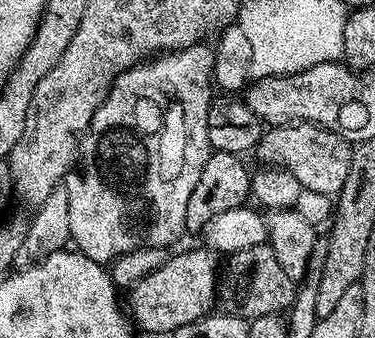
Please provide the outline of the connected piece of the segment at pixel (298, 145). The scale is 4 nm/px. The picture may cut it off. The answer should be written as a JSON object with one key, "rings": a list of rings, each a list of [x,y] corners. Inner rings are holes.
{"rings":[[[298,123],[278,125],[264,130],[261,142],[257,144],[255,156],[269,167],[289,169],[299,179],[302,190],[313,193],[340,193],[347,183],[347,171],[351,171],[354,146],[338,133],[322,129],[320,125]]]}

